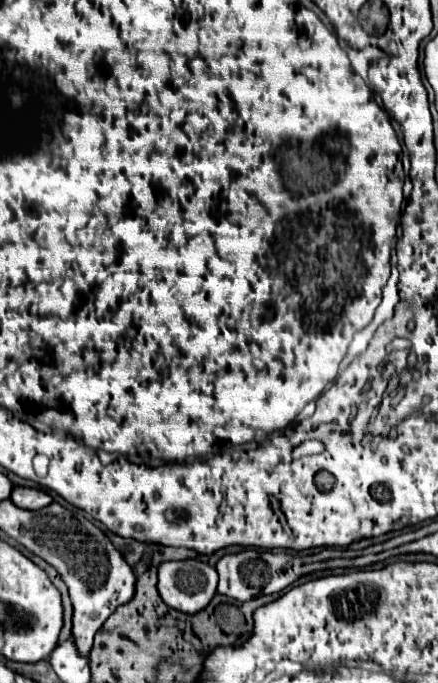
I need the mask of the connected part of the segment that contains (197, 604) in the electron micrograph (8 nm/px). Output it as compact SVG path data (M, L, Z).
M165 561L159 565L157 591L161 599L183 613L197 613L203 609L217 589L215 567L197 561Z

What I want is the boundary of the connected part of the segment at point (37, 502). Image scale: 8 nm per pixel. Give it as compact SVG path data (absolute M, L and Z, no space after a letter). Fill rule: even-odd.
M13 487L11 491L11 501L21 507L21 509L41 509L45 505L49 505L53 499L49 493L41 491L41 489L33 489L33 487Z

